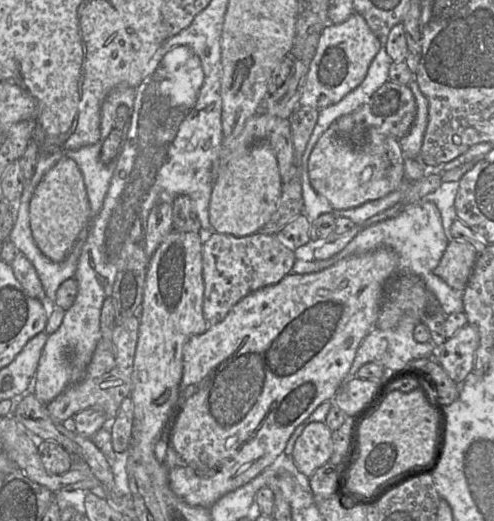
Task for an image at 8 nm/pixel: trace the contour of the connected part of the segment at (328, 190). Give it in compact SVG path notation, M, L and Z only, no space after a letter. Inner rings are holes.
M335 122L321 135L317 143L315 144L309 160L308 160L308 175L309 180L314 188L314 190L324 197L328 204L331 207L339 207L339 208L347 208L356 206L358 204L368 203L373 200L381 199L388 195L389 193L395 191L405 180L405 173L404 173L404 154L402 153L402 149L399 143L399 139L395 138L394 136L389 136L385 134L381 134L379 132L369 132L363 141L357 142L354 141L341 133L335 131Z

